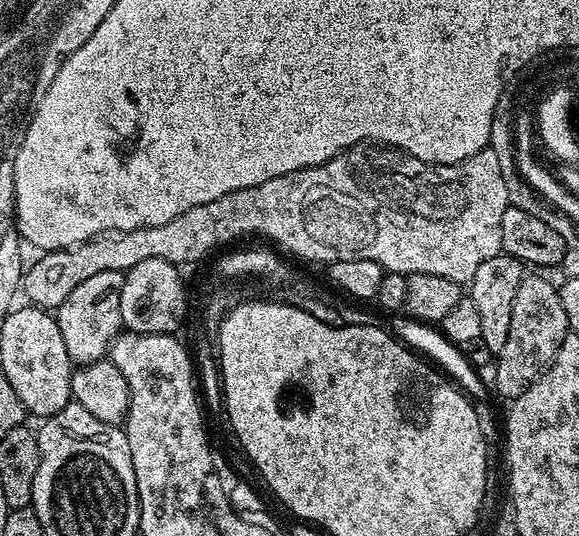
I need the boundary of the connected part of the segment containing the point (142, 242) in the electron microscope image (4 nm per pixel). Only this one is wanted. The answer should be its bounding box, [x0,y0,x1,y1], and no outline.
[22,145,509,309]

